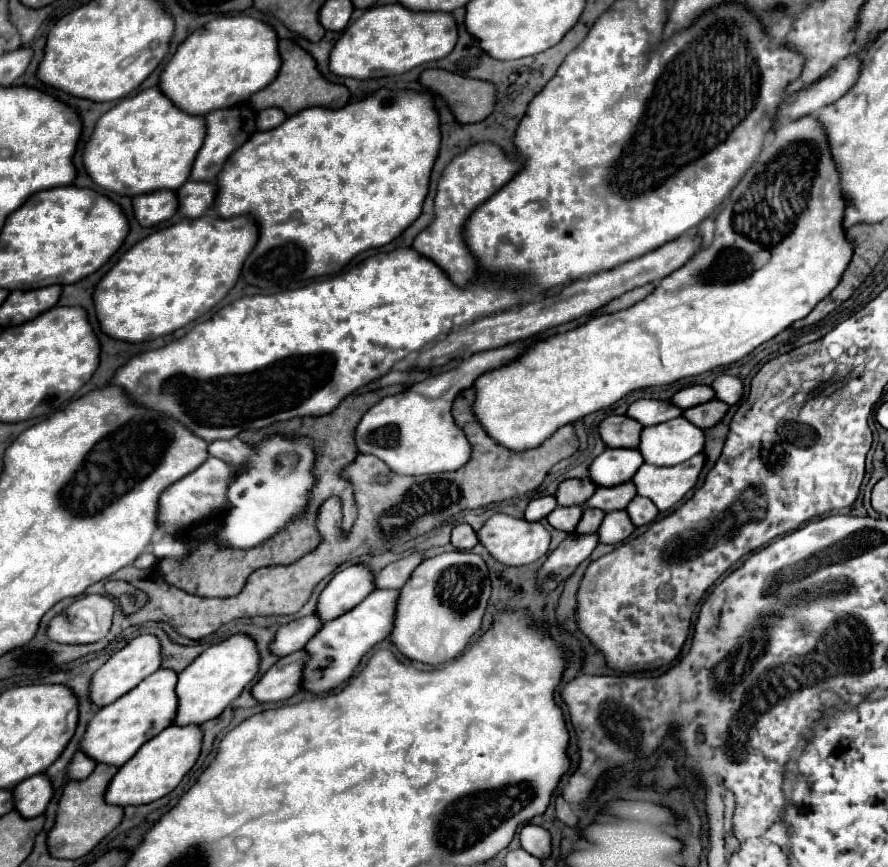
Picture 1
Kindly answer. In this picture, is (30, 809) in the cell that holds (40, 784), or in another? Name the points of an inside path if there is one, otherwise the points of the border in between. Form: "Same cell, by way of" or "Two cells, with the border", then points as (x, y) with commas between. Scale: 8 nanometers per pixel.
Same cell, by way of (38, 808)

